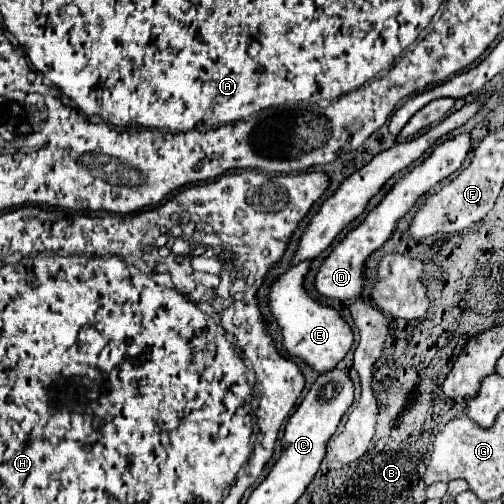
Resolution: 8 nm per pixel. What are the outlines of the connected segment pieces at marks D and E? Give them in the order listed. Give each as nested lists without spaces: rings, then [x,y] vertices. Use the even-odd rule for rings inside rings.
[[[459,134],[455,138],[449,138],[441,144],[435,146],[435,150],[413,170],[409,170],[403,178],[399,178],[393,188],[383,196],[383,200],[367,214],[367,218],[353,228],[333,250],[327,258],[323,258],[321,268],[315,276],[315,288],[321,296],[331,298],[331,300],[351,300],[355,296],[361,296],[361,288],[363,288],[363,264],[369,258],[369,254],[377,248],[383,246],[383,242],[387,242],[387,238],[391,236],[391,232],[395,230],[395,224],[399,222],[399,218],[417,202],[419,196],[423,196],[427,190],[431,190],[437,182],[441,182],[443,178],[447,178],[449,174],[453,174],[455,170],[461,168],[467,152],[471,150],[471,138],[469,134]]]
[[[309,260],[289,268],[283,276],[279,276],[277,282],[273,282],[267,292],[267,306],[283,336],[283,348],[291,356],[301,358],[315,372],[325,374],[325,372],[335,370],[337,364],[345,358],[345,354],[349,352],[349,348],[353,344],[353,332],[343,322],[339,312],[335,312],[329,306],[319,304],[317,300],[313,300],[305,294],[303,278],[305,278],[307,270],[309,270]]]

